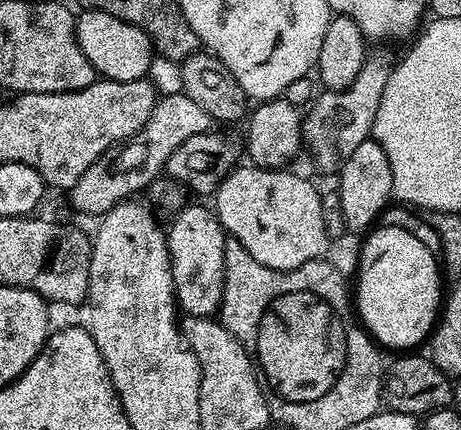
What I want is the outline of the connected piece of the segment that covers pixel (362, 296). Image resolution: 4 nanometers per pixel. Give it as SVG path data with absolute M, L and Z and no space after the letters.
M391 224L384 229L372 228L366 234L367 242L359 253L359 286L354 286L353 301L357 306L357 317L368 333L380 346L388 345L395 351L411 351L414 345L428 340L441 313L441 293L439 297L439 277L441 265L432 246L426 245L409 230Z

